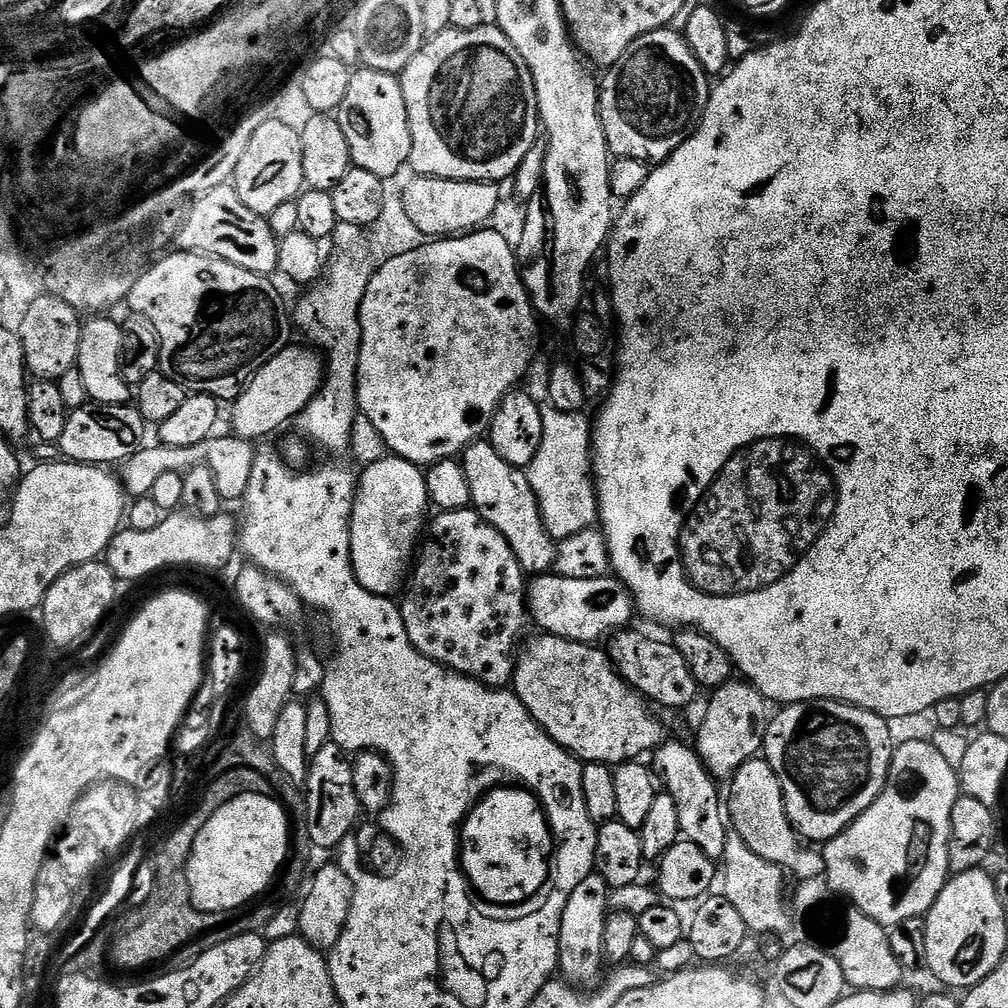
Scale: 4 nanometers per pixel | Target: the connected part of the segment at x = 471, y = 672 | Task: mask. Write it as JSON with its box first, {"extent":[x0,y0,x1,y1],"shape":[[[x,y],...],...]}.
{"extent":[398,507,530,689],"shape":[[[471,507],[441,511],[436,515],[427,525],[426,539],[402,592],[404,597],[400,596],[398,600],[406,634],[410,634],[410,642],[414,642],[426,658],[485,684],[487,688],[507,689],[516,672],[516,658],[525,639],[524,631],[528,626],[530,628],[526,574],[522,566],[518,566],[510,542],[506,542],[506,538],[502,538],[502,534]]]}

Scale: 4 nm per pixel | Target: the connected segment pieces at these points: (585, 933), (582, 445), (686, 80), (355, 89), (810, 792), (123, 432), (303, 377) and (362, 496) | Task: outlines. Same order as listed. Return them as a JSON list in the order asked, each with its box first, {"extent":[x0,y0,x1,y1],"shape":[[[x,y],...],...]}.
[{"extent":[558,874,610,990],"shape":[[[593,874],[582,878],[582,882],[574,889],[574,894],[570,894],[566,910],[562,910],[558,972],[567,983],[581,990],[595,989],[606,976],[602,933],[606,930],[606,918],[610,911],[608,895],[610,889],[606,878]]]},{"extent":[527,407,600,542],"shape":[[[541,407],[542,446],[527,468],[528,481],[538,498],[542,522],[553,540],[559,542],[593,527],[600,519],[596,481],[592,471],[592,425],[584,412],[563,412]]]},{"extent":[599,27,710,162],"shape":[[[671,27],[659,28],[635,40],[618,63],[607,69],[599,81],[600,121],[613,157],[638,158],[645,162],[663,162],[688,141],[708,108],[710,77],[694,58],[683,35]]]},{"extent":[338,67,412,178],"shape":[[[357,67],[350,78],[350,86],[346,89],[346,98],[342,98],[338,119],[342,134],[346,134],[355,167],[389,178],[388,176],[398,175],[400,167],[409,163],[412,135],[399,75]]]},{"extent":[762,700,894,841],"shape":[[[810,700],[807,704],[781,707],[779,711],[769,719],[762,756],[781,782],[786,814],[805,841],[833,840],[884,789],[894,751],[889,721],[838,700]]]},{"extent":[58,402,146,466],"shape":[[[89,402],[81,408],[73,408],[66,418],[58,449],[65,461],[73,464],[95,464],[97,466],[119,466],[145,443],[146,422],[140,409],[127,404],[98,404]]]},{"extent":[231,347,326,442],"shape":[[[315,347],[312,348],[283,348],[277,356],[270,358],[270,362],[263,364],[254,373],[250,383],[231,405],[231,431],[235,435],[241,436],[243,440],[260,442],[263,436],[278,431],[287,420],[295,421],[299,417],[305,406],[324,386],[326,360]]]},{"extent":[352,454,428,597],"shape":[[[389,454],[359,473],[356,509],[352,511],[352,568],[364,589],[376,596],[391,597],[403,587],[426,528],[428,508],[427,482],[421,465]]]}]

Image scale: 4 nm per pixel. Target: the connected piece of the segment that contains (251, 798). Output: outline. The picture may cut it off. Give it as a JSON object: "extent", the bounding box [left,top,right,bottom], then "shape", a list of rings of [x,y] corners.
{"extent":[186,792,290,913],"shape":[[[241,792],[238,798],[226,802],[226,806],[222,806],[222,810],[218,810],[218,814],[214,814],[214,818],[206,822],[206,826],[202,826],[198,838],[194,838],[186,869],[193,906],[204,912],[235,913],[235,908],[250,903],[255,896],[262,895],[271,886],[272,879],[279,872],[281,875],[289,856],[290,816],[284,804],[272,796]]]}

